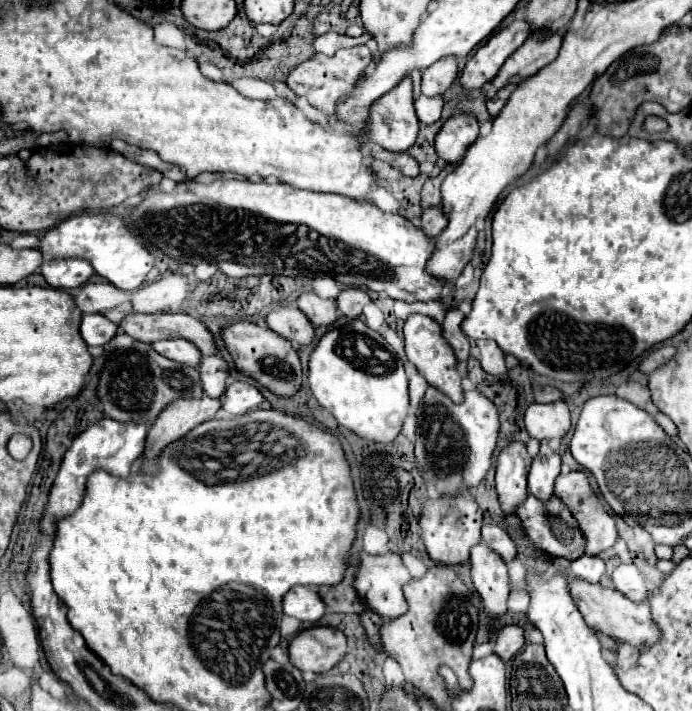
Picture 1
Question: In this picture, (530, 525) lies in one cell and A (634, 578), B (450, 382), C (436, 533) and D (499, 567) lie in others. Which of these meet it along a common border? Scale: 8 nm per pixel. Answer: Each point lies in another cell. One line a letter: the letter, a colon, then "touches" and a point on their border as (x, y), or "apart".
A: apart
B: apart
C: apart
D: apart

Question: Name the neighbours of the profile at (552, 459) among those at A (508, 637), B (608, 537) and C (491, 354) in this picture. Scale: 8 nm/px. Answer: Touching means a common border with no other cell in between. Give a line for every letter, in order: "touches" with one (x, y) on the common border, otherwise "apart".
A: apart
B: touches (553, 484)
C: apart

